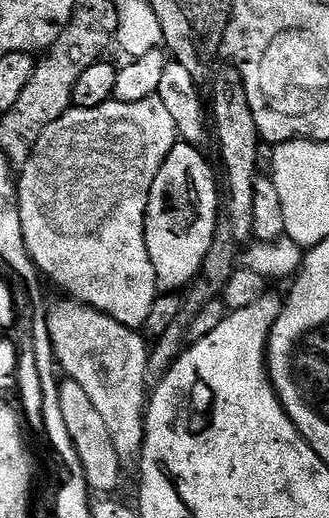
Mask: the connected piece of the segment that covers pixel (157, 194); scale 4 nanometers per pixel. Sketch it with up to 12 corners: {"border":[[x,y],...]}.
{"border":[[174,145],[146,208],[159,290],[206,261],[220,185],[199,148]]}

